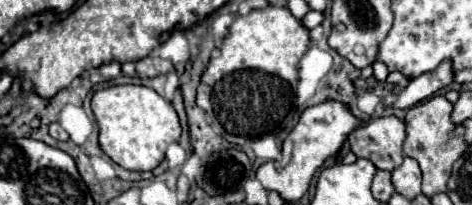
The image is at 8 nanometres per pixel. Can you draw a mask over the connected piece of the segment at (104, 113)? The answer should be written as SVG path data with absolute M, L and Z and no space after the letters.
M143 85L101 89L93 95L91 109L99 125L99 145L103 153L129 171L153 171L165 159L165 149L181 137L181 125L173 105Z

